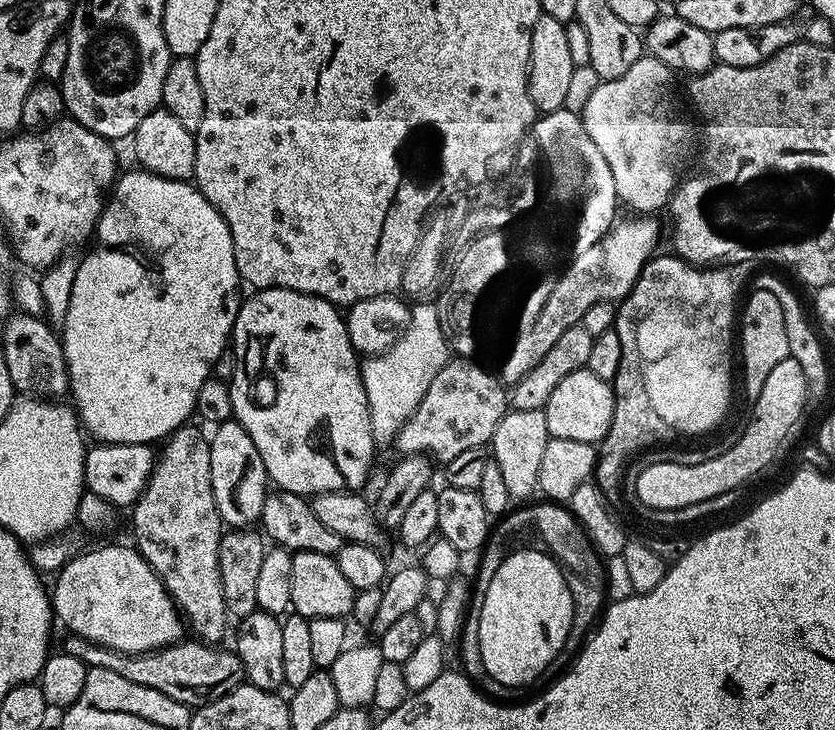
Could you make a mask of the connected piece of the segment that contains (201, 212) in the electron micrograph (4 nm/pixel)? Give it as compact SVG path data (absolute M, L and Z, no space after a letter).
M139 166L133 169L133 172L121 171L117 175L96 224L96 245L93 246L92 252L82 256L78 274L74 274L74 290L70 294L70 306L62 322L62 343L68 367L70 400L76 415L80 417L83 431L91 439L93 436L93 441L101 444L155 445L171 436L177 428L185 427L191 421L188 419L193 419L198 390L202 390L202 382L206 382L208 377L213 375L218 358L229 347L232 339L232 327L242 303L242 281L234 258L230 226L226 226L222 214L218 214L216 207L200 193L195 183L162 178L153 172L144 171Z

